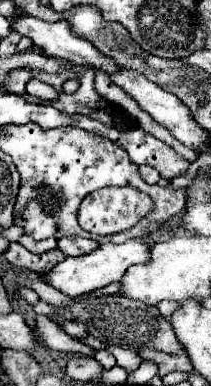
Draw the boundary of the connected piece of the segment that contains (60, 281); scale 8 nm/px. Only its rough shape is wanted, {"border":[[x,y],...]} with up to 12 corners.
{"border":[[181,218],[153,222],[143,236],[105,242],[65,258],[45,282],[65,296],[119,282],[129,266],[147,264],[155,236]]}

